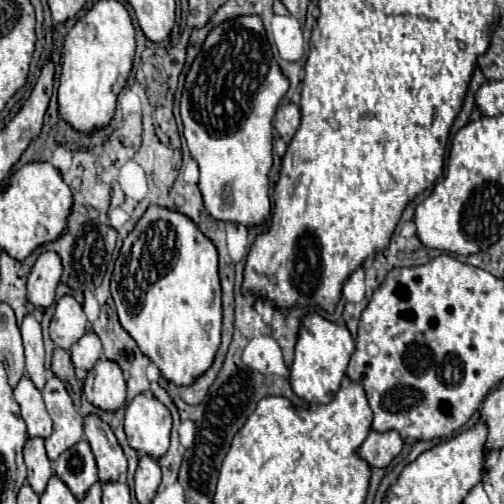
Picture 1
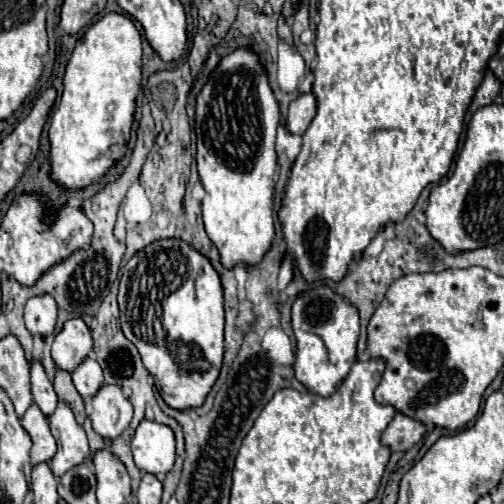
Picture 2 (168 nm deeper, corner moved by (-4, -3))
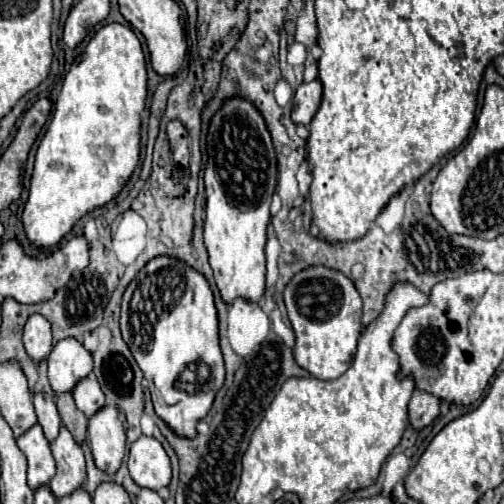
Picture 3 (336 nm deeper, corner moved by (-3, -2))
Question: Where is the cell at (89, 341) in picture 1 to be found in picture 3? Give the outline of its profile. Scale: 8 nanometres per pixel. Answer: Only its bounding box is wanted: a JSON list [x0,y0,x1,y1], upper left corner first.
[73,375,105,417]

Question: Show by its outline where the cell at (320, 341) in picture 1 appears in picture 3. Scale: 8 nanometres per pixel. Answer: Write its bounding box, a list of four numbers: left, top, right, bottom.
[283,267,361,381]

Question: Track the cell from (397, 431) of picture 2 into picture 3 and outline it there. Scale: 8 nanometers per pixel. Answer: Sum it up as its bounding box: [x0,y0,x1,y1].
[409,391,441,431]

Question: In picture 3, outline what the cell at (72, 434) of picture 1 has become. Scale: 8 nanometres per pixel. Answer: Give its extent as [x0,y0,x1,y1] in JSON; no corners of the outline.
[49,425,85,499]

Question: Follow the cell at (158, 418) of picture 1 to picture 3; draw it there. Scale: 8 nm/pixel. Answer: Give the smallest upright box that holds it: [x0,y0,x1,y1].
[129,435,171,491]

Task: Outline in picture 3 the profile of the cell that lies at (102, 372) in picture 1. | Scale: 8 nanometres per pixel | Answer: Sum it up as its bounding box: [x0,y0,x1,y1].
[89,405,125,473]

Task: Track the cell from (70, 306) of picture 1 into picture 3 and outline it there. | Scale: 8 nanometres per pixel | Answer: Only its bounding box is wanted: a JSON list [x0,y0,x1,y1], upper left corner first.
[49,337,93,393]

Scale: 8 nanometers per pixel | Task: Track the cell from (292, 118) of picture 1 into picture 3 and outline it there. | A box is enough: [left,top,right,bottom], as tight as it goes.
[291,79,323,125]

